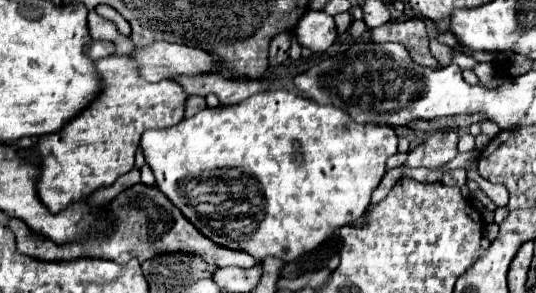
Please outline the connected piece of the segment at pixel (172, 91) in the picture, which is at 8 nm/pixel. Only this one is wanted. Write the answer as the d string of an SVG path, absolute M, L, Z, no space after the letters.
M108 56L94 60L94 68L100 76L102 88L96 98L68 124L64 124L58 132L42 136L32 150L40 156L40 176L36 180L36 190L42 204L52 212L60 212L70 204L90 196L98 188L106 188L116 182L118 176L126 174L134 166L134 152L140 144L142 132L150 128L170 128L184 118L184 102L188 94L174 82L174 80L160 80L160 82L146 82L130 56Z

